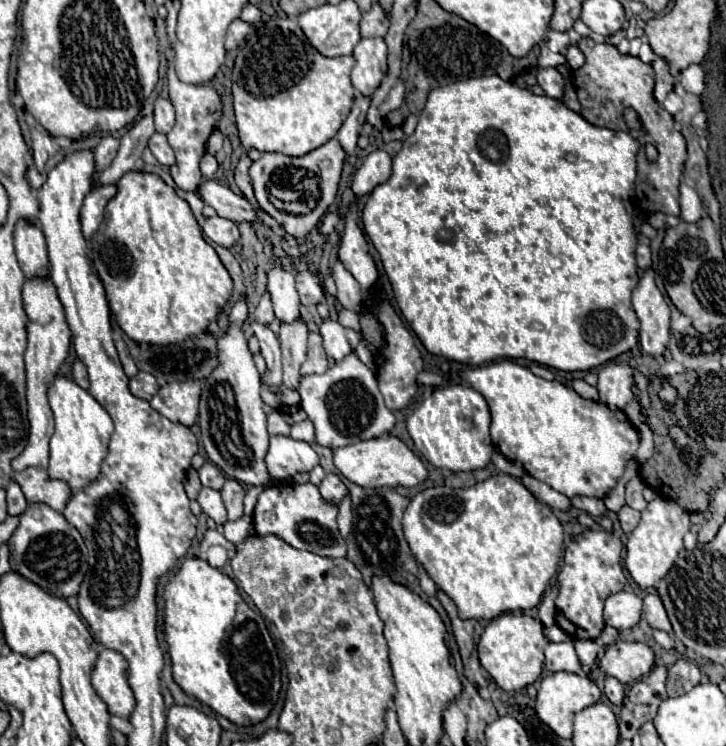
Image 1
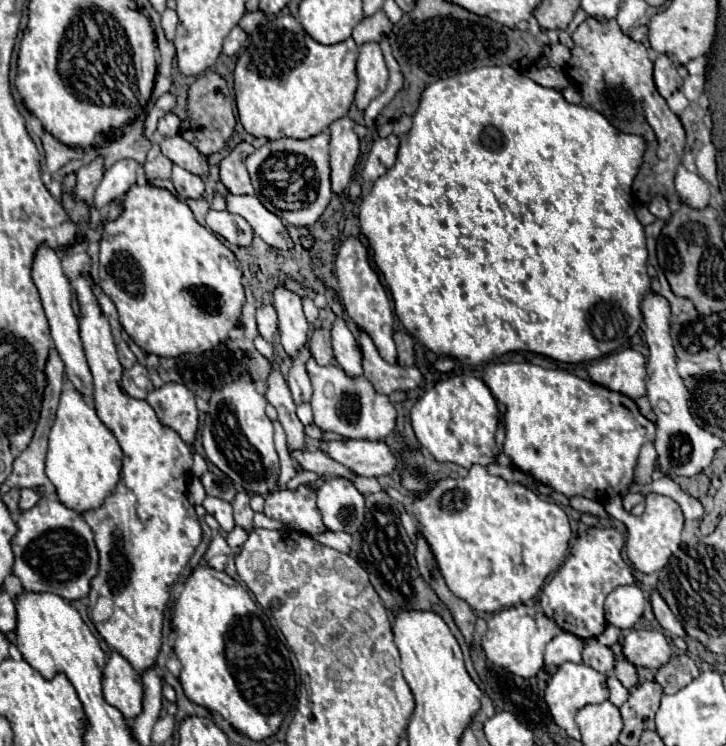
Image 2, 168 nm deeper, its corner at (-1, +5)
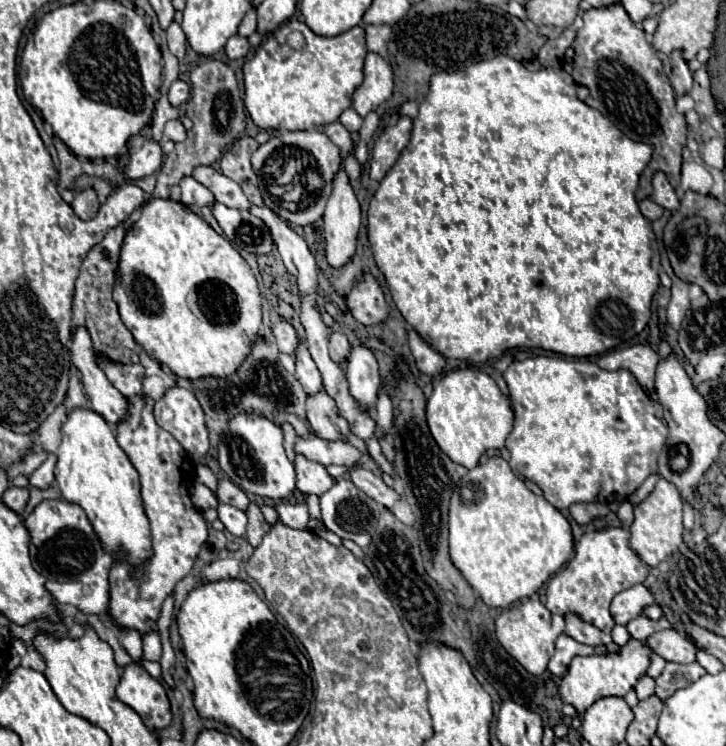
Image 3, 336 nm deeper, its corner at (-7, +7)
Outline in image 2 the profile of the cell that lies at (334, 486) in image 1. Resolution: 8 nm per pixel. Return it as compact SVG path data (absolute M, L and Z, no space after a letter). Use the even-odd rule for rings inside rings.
M345 478L327 480L317 492L323 524L333 532L355 534L365 520L365 498Z

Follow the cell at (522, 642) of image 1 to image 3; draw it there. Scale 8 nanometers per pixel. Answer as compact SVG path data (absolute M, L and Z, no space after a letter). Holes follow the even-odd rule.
M521 600L519 604L505 610L495 620L495 636L497 642L529 672L529 674L543 674L553 654L553 644L557 636L565 630L563 616L551 614L539 600Z

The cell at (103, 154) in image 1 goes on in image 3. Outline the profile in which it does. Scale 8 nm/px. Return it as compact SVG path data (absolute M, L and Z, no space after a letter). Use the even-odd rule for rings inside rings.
M87 188L83 192L79 192L73 200L73 212L81 218L81 220L91 220L97 210L99 210L99 200L97 200L97 192L93 188Z

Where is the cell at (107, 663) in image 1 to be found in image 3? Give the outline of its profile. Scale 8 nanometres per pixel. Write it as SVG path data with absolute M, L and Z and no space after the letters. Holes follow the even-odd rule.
M127 664L123 668L117 698L131 706L145 722L149 730L161 730L171 724L171 710L165 688L161 682L149 676L149 672L139 664Z

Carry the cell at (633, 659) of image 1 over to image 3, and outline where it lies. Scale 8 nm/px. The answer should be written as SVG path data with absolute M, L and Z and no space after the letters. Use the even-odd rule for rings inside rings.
M661 630L651 634L645 644L667 662L693 662L697 646L677 630Z

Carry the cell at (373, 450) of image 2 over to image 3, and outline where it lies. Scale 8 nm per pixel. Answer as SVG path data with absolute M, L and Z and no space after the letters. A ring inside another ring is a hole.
M299 438L295 444L295 452L305 454L309 460L315 460L323 466L329 464L343 464L343 466L355 466L359 458L363 456L361 450L357 450L353 444L345 440L327 442L323 438Z

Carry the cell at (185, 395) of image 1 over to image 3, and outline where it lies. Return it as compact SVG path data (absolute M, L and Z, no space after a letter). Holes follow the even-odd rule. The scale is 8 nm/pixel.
M169 388L161 400L155 402L157 424L171 432L183 446L191 460L199 462L209 450L209 434L195 394L187 388Z

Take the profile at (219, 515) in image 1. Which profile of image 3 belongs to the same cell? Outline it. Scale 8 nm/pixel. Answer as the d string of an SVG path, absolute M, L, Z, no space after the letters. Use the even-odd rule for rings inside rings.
M219 504L217 506L219 512L219 520L225 524L225 528L233 534L233 536L245 536L245 528L247 528L247 516L243 510L229 506L229 504Z

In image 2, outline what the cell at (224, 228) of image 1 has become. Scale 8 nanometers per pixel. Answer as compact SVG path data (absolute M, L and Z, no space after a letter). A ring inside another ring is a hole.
M207 212L207 228L211 228L215 234L223 236L229 244L235 246L249 246L253 240L253 228L247 224L245 218L231 214L231 212Z

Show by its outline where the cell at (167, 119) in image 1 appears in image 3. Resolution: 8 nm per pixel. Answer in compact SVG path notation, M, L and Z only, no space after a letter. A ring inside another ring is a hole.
M179 118L177 120L169 120L165 124L165 136L169 140L173 140L173 142L183 142L185 140L185 128L183 128L183 124L181 124Z

